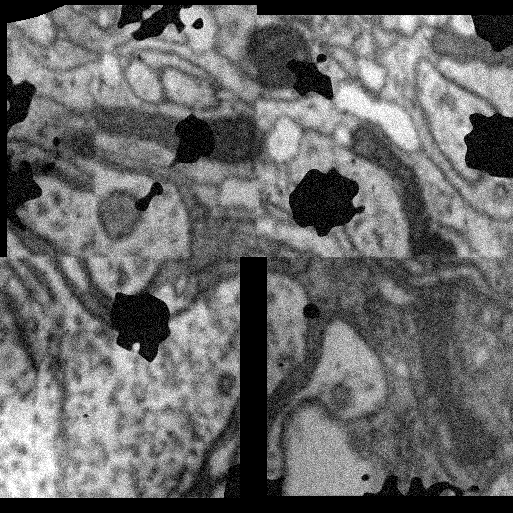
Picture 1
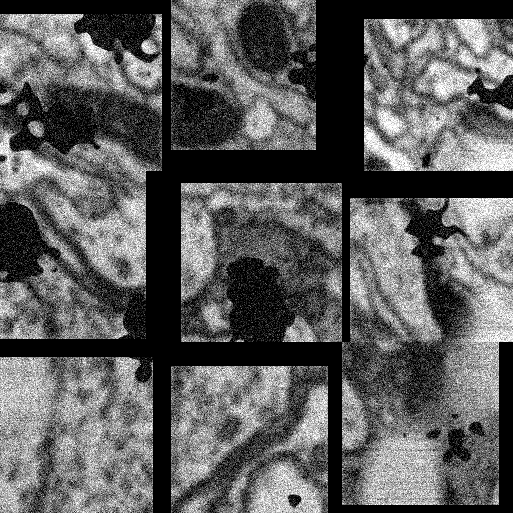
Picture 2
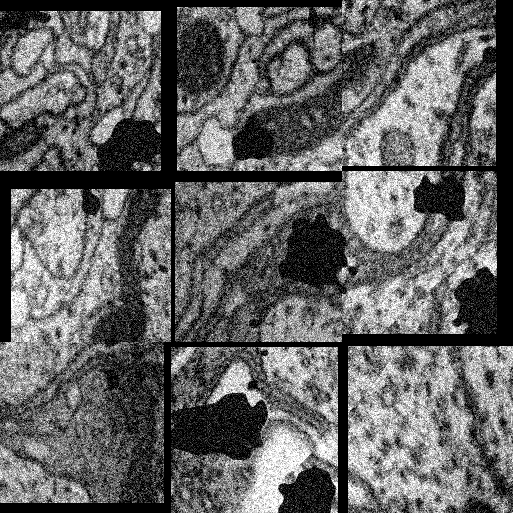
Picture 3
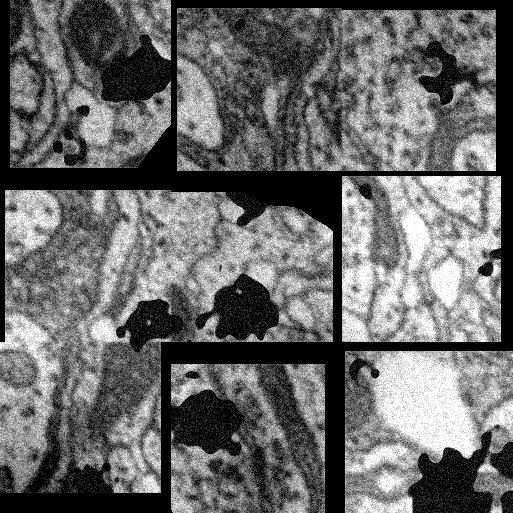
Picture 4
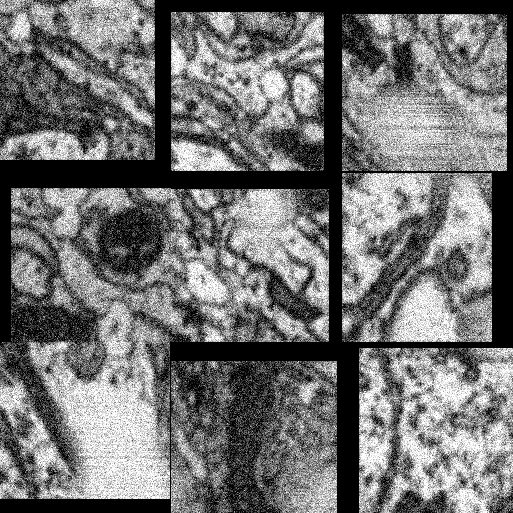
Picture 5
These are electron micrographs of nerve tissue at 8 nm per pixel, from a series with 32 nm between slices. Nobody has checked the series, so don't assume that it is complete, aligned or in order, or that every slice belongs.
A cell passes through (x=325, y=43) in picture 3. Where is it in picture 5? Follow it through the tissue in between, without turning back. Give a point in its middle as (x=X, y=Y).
(x=307, y=96)

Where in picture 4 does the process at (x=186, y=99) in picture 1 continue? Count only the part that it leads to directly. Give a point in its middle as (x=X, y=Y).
(x=22, y=85)

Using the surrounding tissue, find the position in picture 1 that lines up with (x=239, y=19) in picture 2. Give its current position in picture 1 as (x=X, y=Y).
(x=248, y=44)

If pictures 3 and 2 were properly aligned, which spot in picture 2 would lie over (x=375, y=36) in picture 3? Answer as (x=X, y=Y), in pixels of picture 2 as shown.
(x=50, y=82)

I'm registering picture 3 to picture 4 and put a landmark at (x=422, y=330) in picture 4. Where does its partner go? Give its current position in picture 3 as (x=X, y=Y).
(x=149, y=104)

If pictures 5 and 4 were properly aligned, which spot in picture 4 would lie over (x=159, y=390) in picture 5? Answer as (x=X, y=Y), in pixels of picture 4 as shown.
(x=58, y=341)

